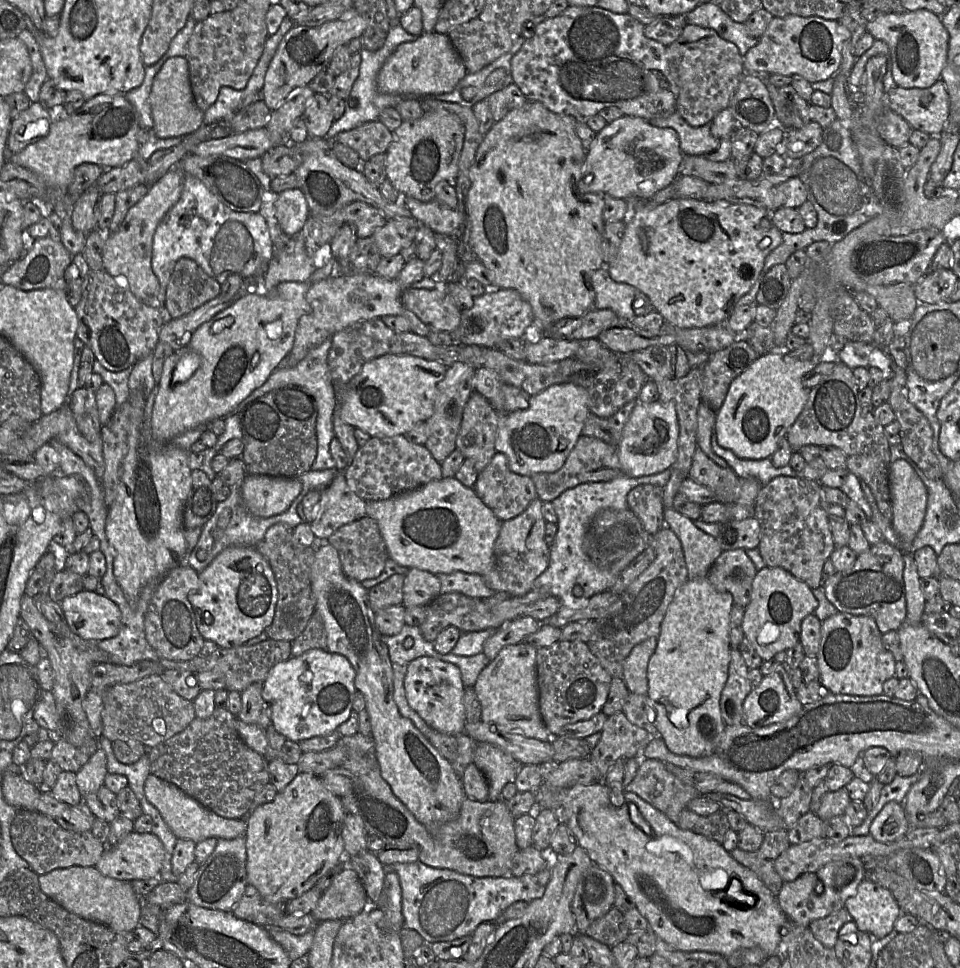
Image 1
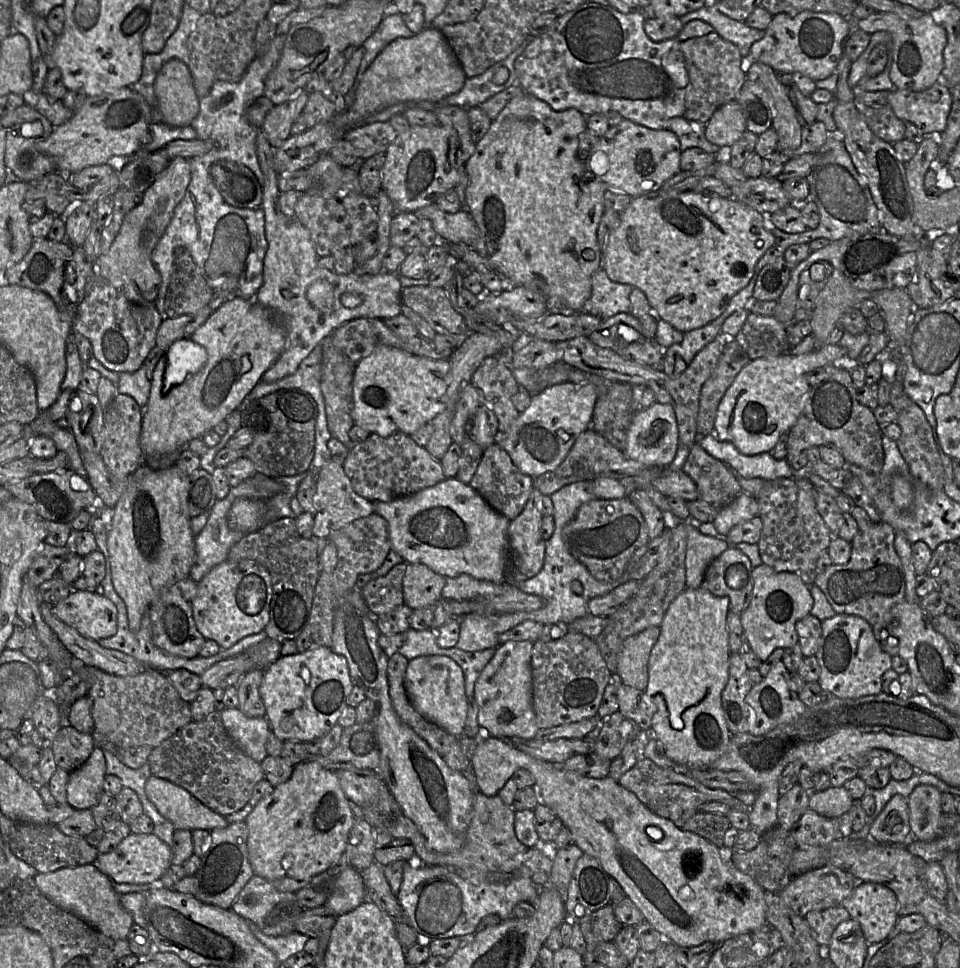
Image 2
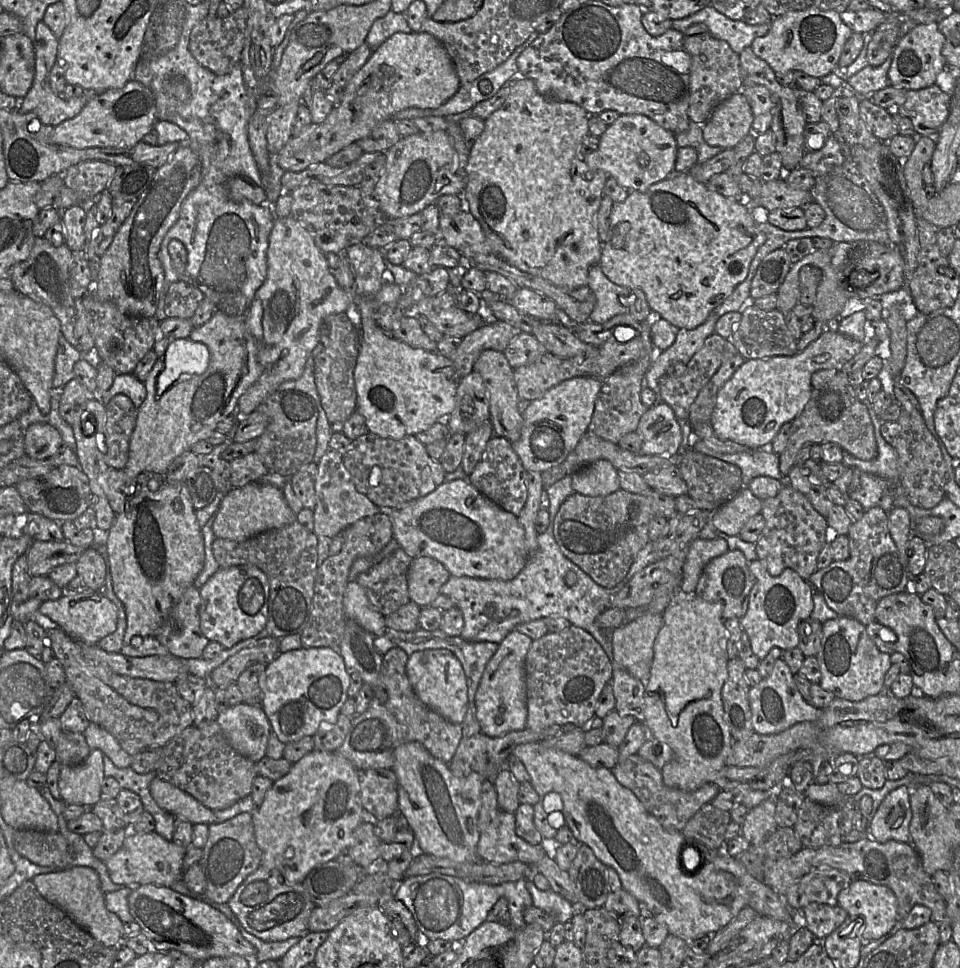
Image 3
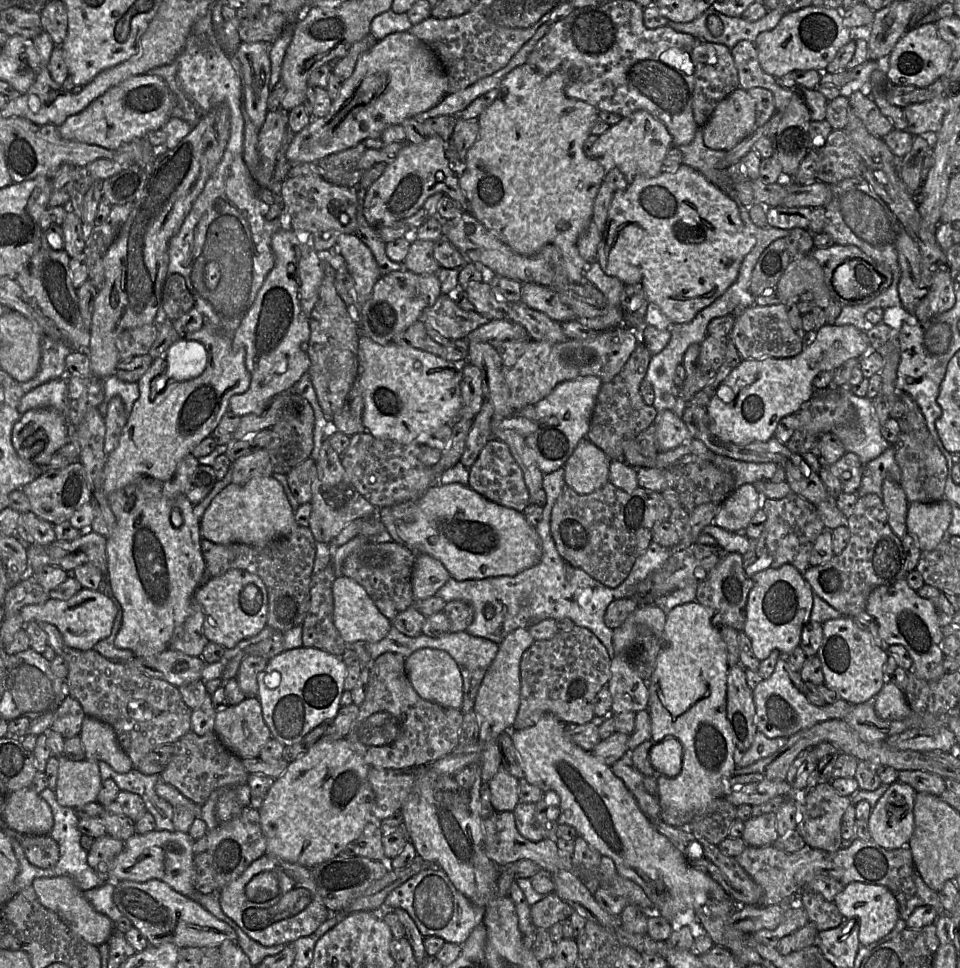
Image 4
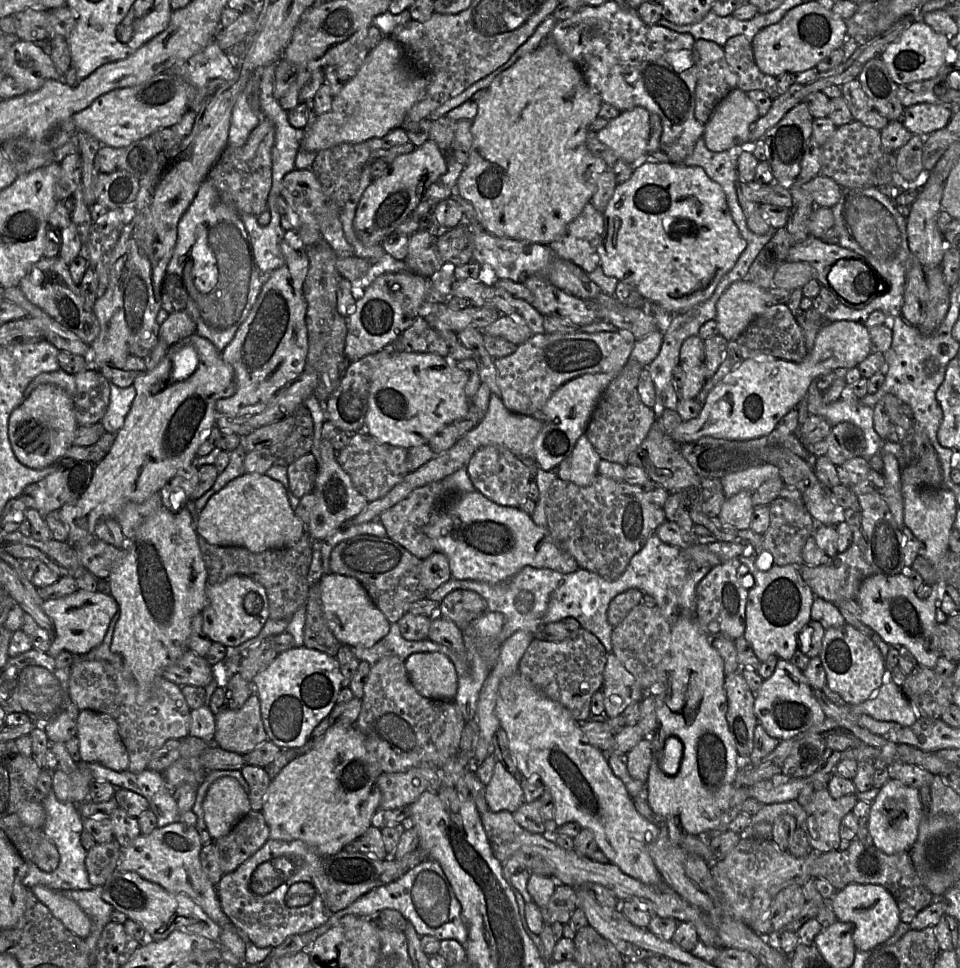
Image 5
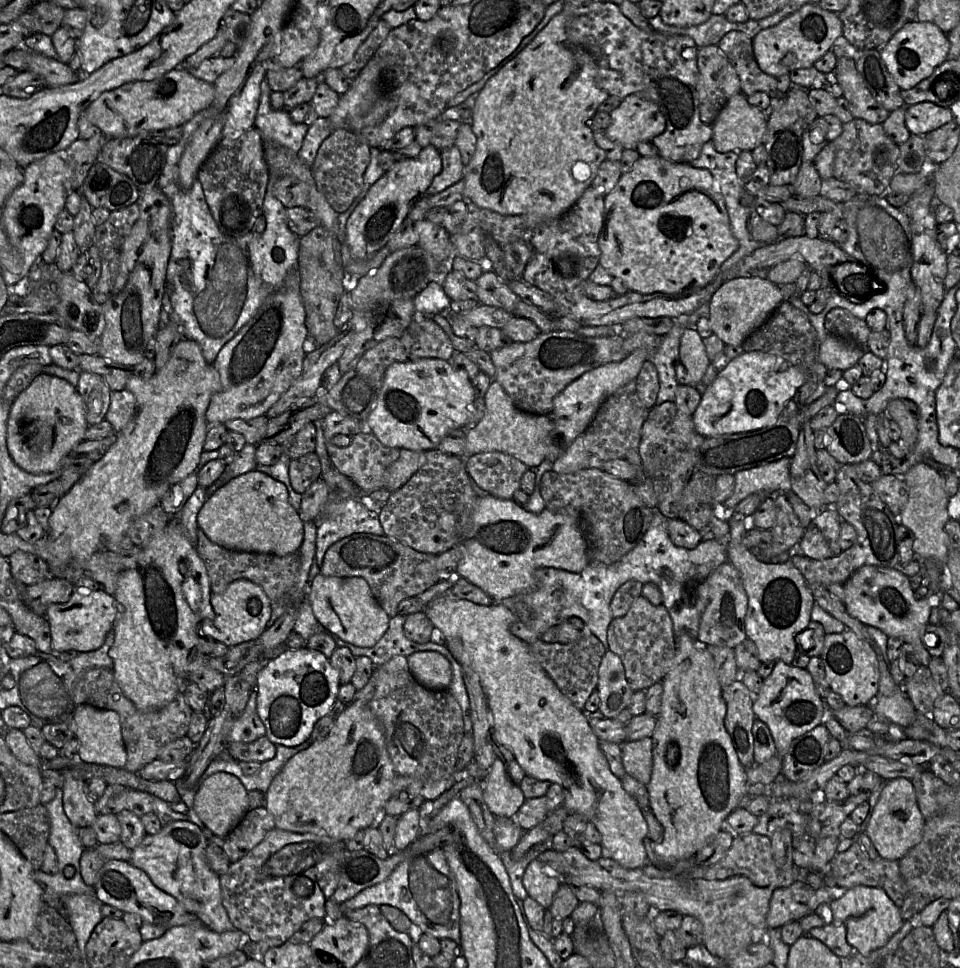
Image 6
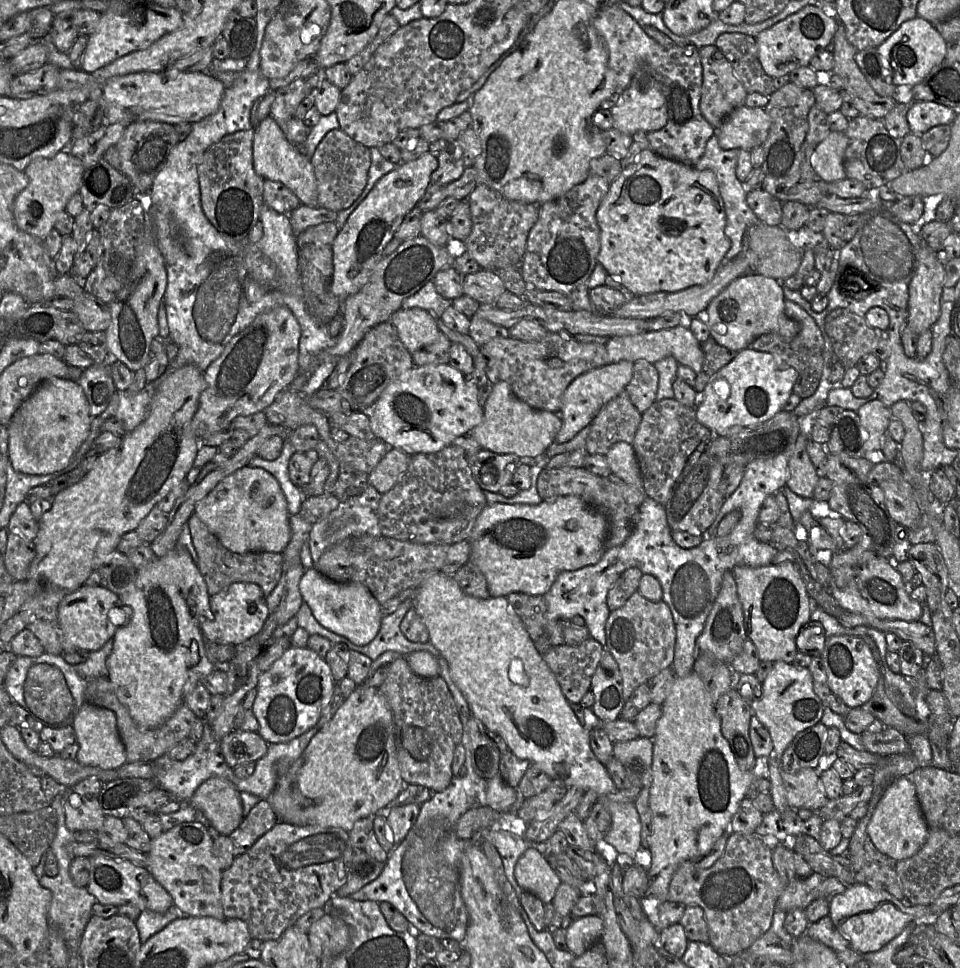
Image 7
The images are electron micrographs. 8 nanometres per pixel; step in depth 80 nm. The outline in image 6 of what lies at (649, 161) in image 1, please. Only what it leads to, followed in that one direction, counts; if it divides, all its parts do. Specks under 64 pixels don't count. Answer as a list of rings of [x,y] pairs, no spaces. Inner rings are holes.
[[[630,94],[611,113],[606,136],[624,149],[636,149],[643,141],[651,142],[666,126],[665,117],[657,104],[638,94]]]

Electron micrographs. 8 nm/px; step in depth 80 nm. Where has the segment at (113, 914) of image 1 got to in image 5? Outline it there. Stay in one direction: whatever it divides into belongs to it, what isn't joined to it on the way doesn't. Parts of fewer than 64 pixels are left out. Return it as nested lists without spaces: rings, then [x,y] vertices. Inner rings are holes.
[[[35,885],[31,891],[73,934],[82,939],[89,936],[91,920],[74,900],[44,885]]]

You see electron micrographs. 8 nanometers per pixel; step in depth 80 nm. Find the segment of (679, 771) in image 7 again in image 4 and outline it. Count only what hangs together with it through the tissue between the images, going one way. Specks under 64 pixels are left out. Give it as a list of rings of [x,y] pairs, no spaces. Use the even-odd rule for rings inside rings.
[[[698,602],[678,605],[666,613],[661,634],[661,649],[647,688],[649,691],[648,711],[651,719],[651,740],[656,745],[674,737],[683,747],[682,768],[678,775],[668,777],[655,773],[662,820],[671,826],[684,828],[716,799],[725,797],[730,790],[730,777],[737,768],[738,751],[732,738],[732,727],[727,719],[727,649],[720,628],[712,624],[715,611]]]

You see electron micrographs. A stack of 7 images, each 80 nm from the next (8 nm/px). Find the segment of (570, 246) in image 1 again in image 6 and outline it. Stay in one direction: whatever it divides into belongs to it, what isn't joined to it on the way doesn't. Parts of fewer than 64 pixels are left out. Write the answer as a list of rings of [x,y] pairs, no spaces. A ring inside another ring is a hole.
[[[562,12],[554,15],[535,38],[511,61],[503,66],[479,91],[470,123],[476,135],[476,151],[464,171],[464,199],[481,208],[490,209],[503,215],[524,215],[527,219],[527,231],[531,232],[539,224],[555,219],[568,211],[589,188],[597,175],[601,163],[606,160],[606,153],[597,146],[590,128],[590,121],[598,106],[609,97],[595,82],[597,64],[595,59],[582,47],[572,43],[566,33],[569,18]]]

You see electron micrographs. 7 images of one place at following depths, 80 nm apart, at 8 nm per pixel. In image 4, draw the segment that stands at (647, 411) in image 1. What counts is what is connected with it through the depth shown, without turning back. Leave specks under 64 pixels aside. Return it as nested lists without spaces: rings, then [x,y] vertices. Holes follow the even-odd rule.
[[[673,411],[658,412],[654,425],[659,452],[673,450],[692,439],[685,422]]]

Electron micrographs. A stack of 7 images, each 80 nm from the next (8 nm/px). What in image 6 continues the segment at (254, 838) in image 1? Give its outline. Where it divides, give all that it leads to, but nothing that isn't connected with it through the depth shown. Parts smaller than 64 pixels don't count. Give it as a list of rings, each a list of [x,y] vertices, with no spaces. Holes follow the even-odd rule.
[[[351,702],[325,736],[316,739],[283,766],[265,794],[265,806],[272,814],[276,828],[296,833],[313,833],[347,842],[359,830],[371,827],[376,814],[383,810],[394,795],[393,780],[396,775],[381,723],[368,703]]]

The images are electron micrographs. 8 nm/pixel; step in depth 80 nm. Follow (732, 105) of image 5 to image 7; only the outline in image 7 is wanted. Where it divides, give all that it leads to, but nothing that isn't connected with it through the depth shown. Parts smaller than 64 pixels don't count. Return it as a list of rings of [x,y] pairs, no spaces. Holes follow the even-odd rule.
[[[742,105],[726,117],[715,134],[723,150],[751,151],[766,141],[770,125],[771,119],[763,108]]]

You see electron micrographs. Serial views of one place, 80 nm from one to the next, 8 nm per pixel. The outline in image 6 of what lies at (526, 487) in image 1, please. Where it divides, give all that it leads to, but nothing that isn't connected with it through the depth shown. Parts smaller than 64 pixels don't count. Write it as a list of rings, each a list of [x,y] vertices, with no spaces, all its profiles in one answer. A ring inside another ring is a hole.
[[[498,451],[480,452],[465,460],[468,474],[478,487],[503,500],[512,500],[515,491],[520,489],[523,474],[529,469],[514,456]]]

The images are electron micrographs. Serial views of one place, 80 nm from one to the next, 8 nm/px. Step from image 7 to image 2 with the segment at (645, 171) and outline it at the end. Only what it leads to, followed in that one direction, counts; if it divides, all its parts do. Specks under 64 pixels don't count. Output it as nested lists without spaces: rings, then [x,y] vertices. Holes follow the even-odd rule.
[[[661,188],[649,195],[633,198],[628,207],[620,214],[620,225],[611,234],[608,247],[602,254],[602,268],[611,281],[628,284],[643,291],[658,319],[668,322],[677,331],[685,333],[707,325],[725,311],[731,298],[749,283],[757,262],[774,243],[774,235],[764,227],[763,213],[744,203],[733,198],[701,195],[692,190],[666,193]]]

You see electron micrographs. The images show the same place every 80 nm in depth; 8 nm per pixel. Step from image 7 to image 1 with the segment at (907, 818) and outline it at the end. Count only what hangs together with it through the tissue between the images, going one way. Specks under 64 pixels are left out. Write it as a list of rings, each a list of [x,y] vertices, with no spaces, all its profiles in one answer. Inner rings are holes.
[[[888,802],[870,826],[869,835],[878,842],[893,842],[910,829],[903,804]]]

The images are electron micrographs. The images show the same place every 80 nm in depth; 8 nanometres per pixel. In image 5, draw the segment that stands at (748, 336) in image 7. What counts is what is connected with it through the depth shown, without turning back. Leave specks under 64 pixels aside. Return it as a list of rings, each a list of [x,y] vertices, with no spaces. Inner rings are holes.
[[[747,279],[732,283],[716,304],[715,320],[719,334],[728,341],[736,341],[750,322],[767,307],[767,291]]]

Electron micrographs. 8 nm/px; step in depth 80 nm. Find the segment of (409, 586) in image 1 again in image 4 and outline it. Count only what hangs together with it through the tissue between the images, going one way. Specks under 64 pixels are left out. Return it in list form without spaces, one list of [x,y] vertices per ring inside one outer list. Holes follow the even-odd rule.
[[[417,554],[412,572],[412,590],[416,601],[435,596],[450,579],[445,566],[429,554]]]

